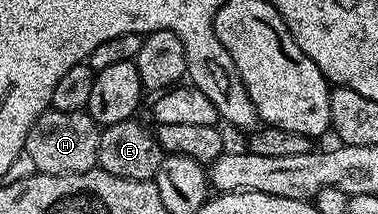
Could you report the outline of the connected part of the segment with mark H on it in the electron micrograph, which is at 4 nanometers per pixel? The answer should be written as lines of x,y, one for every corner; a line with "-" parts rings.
57,111
43,113
33,123
27,136
26,160
35,164
40,173
84,173
96,168
100,126
85,111

